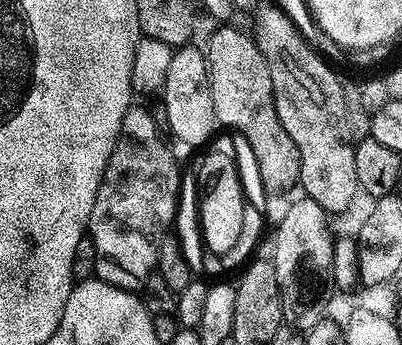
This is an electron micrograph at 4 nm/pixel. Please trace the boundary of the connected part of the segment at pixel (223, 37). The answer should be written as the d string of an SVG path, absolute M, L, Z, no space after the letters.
M220 24L208 38L206 57L208 75L210 76L210 96L214 96L214 112L217 123L221 127L229 126L244 137L252 158L256 161L256 174L260 177L260 186L268 194L284 194L287 190L296 190L300 180L300 161L298 148L294 148L294 140L286 128L282 128L282 120L278 120L278 112L274 108L274 88L270 84L270 68L266 68L266 56L258 48L255 37L251 33L243 34L235 30L232 24Z

